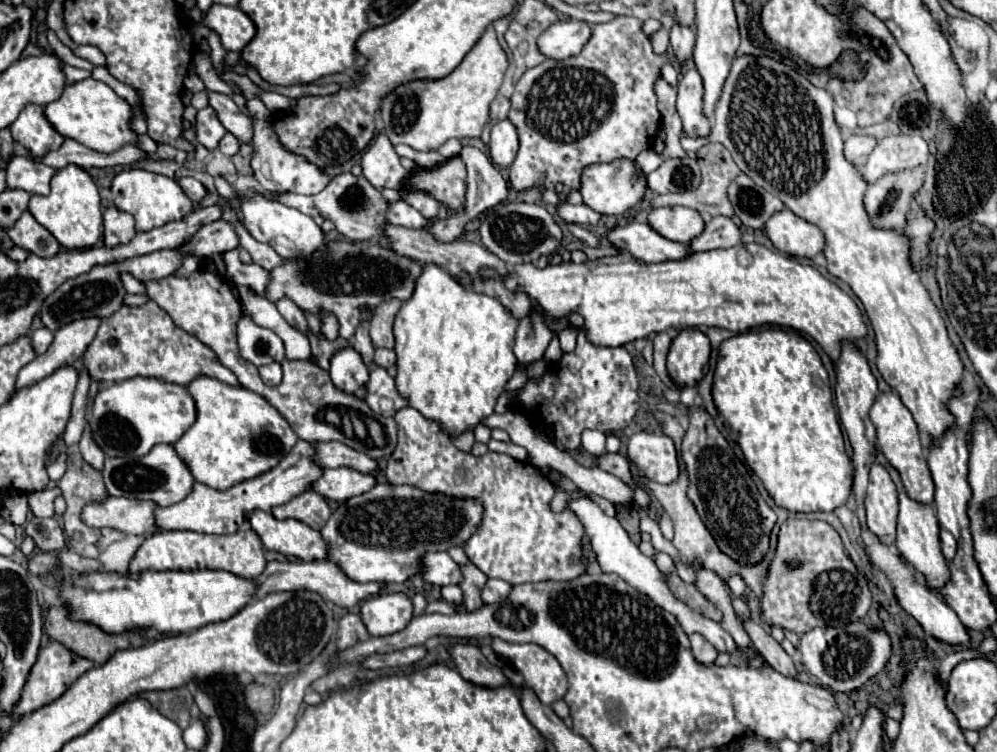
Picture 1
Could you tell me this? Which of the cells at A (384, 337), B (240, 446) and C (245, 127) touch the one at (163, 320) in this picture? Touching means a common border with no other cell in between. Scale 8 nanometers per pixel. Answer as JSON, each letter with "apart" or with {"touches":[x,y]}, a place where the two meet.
{"A":"apart","B":{"touches":[211,377]},"C":"apart"}

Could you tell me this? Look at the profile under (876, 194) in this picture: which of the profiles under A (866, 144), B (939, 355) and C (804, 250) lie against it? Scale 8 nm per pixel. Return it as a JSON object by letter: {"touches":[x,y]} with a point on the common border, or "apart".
{"A":"apart","B":{"touches":[869,218]},"C":"apart"}

